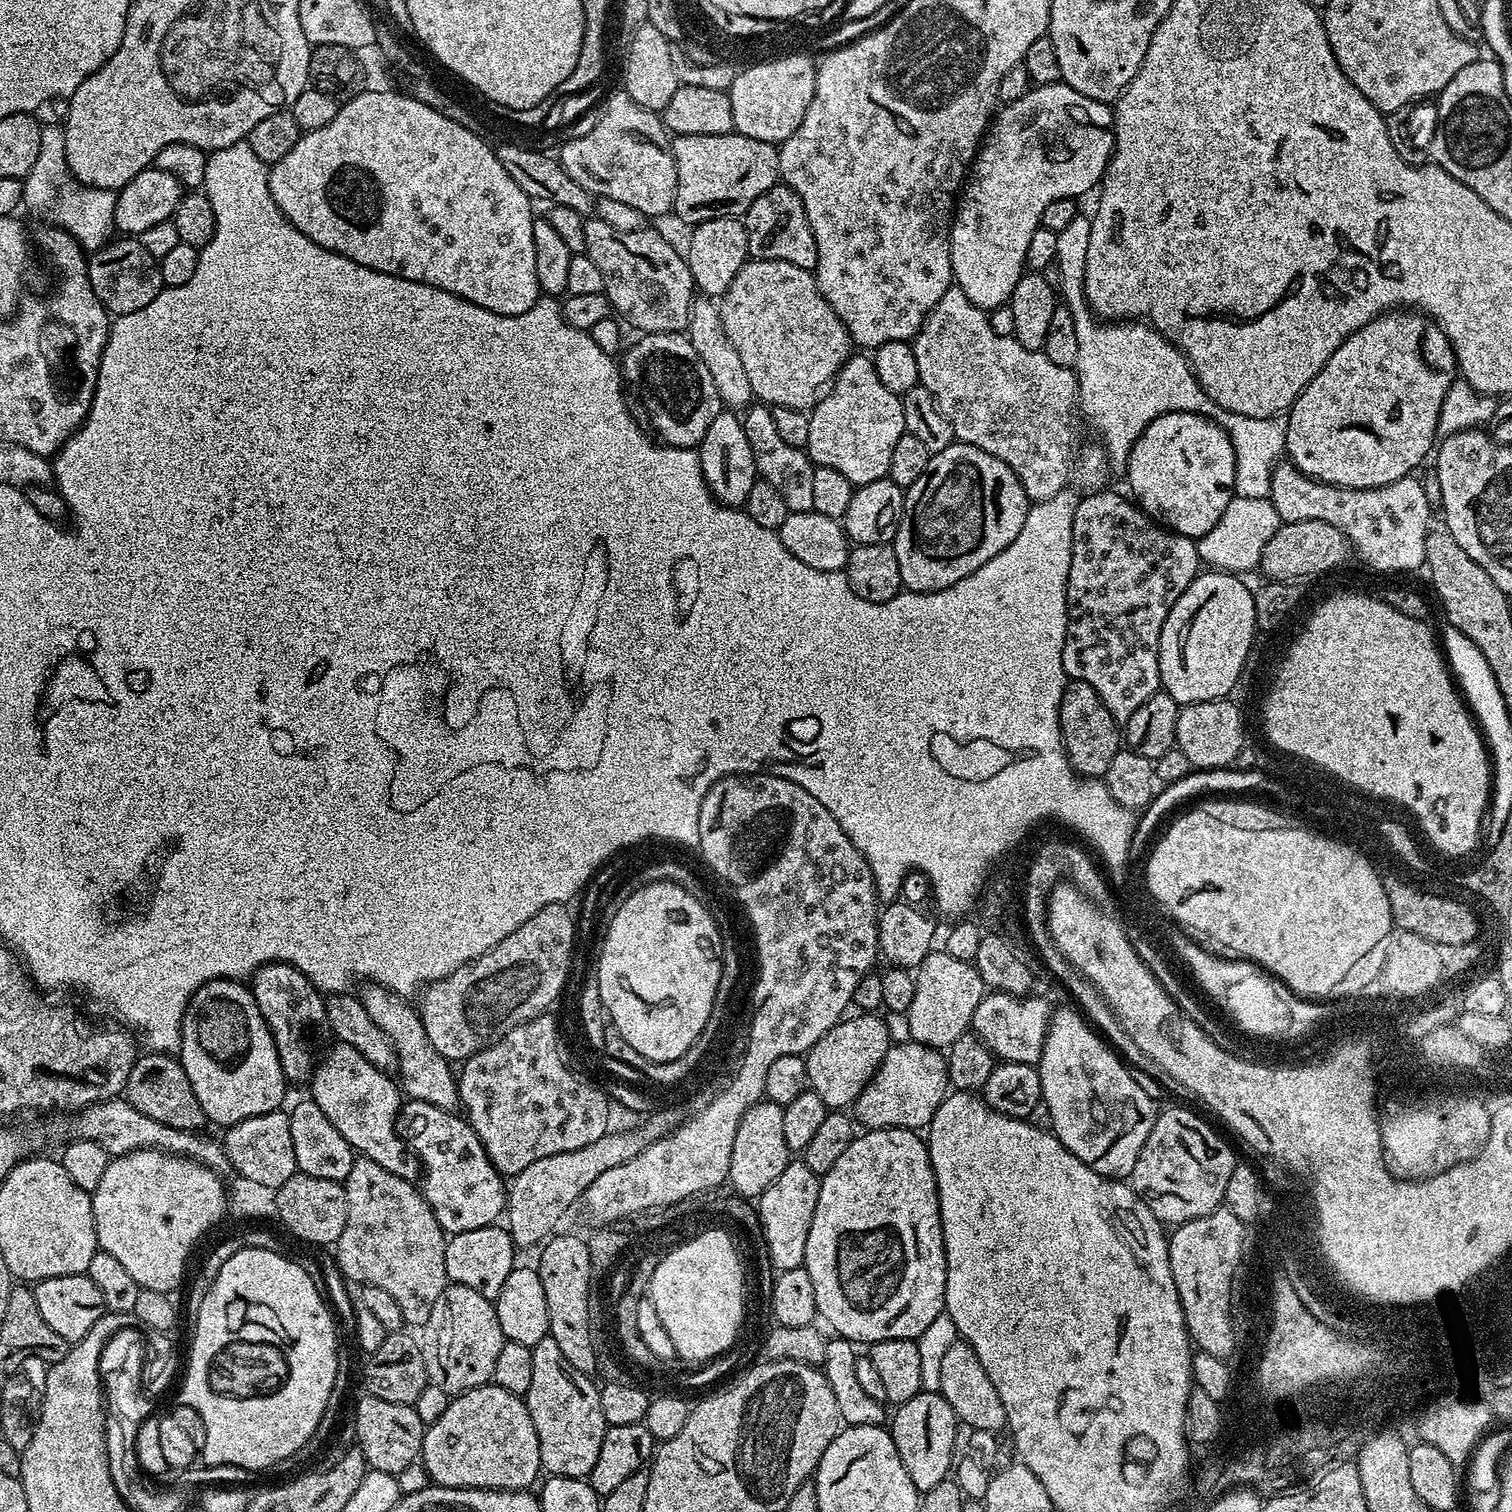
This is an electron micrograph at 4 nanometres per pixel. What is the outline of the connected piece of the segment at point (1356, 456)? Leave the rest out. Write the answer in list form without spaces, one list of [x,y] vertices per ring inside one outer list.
[[[1389,310],[1381,316],[1374,317],[1354,334],[1350,334],[1350,338],[1346,338],[1342,342],[1342,346],[1338,346],[1338,350],[1334,350],[1334,354],[1330,354],[1326,366],[1322,366],[1322,370],[1318,370],[1318,374],[1314,374],[1314,378],[1304,387],[1302,394],[1298,394],[1298,398],[1286,413],[1288,429],[1286,430],[1284,452],[1290,463],[1312,480],[1320,480],[1323,484],[1333,484],[1343,488],[1377,488],[1386,486],[1390,482],[1398,482],[1404,476],[1413,475],[1417,471],[1415,468],[1427,456],[1429,459],[1430,453],[1437,443],[1439,411],[1442,408],[1442,402],[1445,401],[1447,390],[1458,376],[1456,355],[1451,342],[1443,334],[1432,336],[1432,332],[1434,333],[1433,321],[1425,313],[1419,310]]]

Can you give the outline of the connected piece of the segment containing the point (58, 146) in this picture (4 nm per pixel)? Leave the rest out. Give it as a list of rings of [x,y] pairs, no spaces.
[[[45,123],[40,129],[37,161],[23,177],[21,203],[25,209],[34,208],[39,202],[46,206],[50,202],[50,196],[55,196],[57,202],[60,203],[61,224],[59,225],[79,241],[81,248],[93,252],[113,239],[116,192],[108,188],[88,188],[84,185],[77,185],[69,170],[65,154],[66,136],[63,125]]]

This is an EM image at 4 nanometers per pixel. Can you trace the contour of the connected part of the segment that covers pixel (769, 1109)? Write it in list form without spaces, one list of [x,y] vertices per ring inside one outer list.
[[[767,1098],[759,1104],[750,1106],[738,1122],[738,1134],[734,1134],[734,1150],[730,1150],[730,1170],[727,1183],[732,1184],[731,1191],[737,1196],[758,1198],[786,1170],[790,1162],[790,1153],[786,1146],[786,1137],[782,1131],[781,1105]]]

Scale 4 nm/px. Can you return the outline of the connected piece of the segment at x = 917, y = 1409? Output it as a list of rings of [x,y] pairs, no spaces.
[[[921,1390],[910,1402],[899,1405],[890,1416],[892,1441],[898,1450],[898,1458],[902,1458],[902,1466],[906,1466],[906,1474],[910,1474],[910,1482],[914,1482],[917,1492],[923,1494],[934,1490],[938,1482],[949,1479],[952,1460],[956,1456],[954,1450],[954,1434],[958,1423],[950,1402],[939,1392]]]

